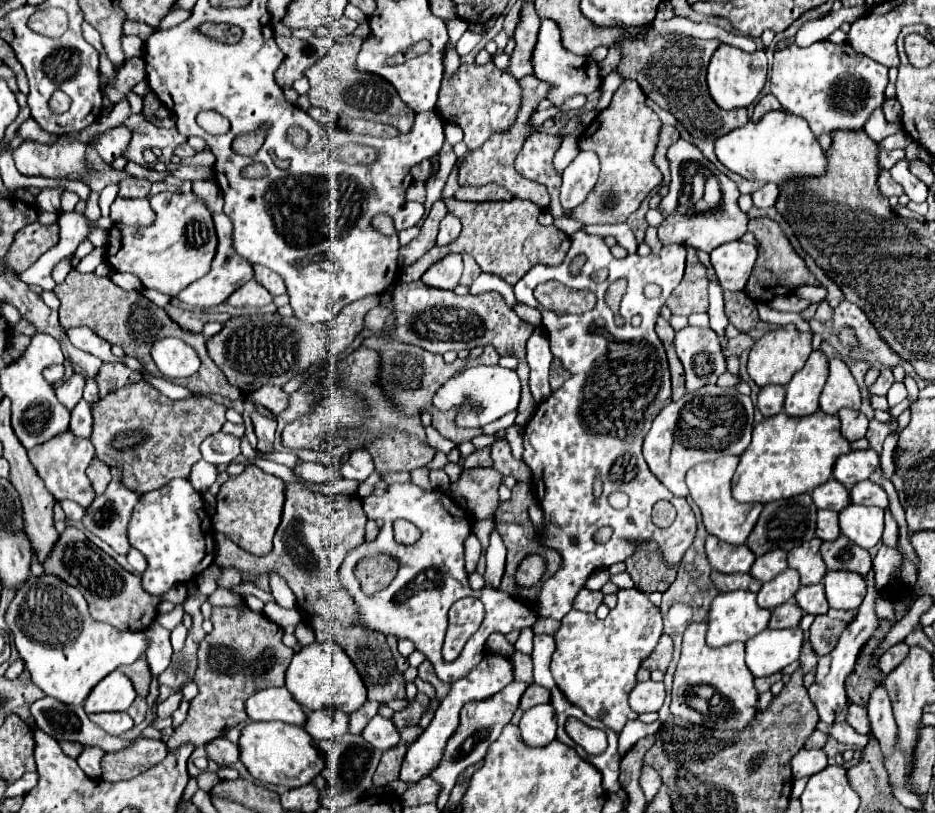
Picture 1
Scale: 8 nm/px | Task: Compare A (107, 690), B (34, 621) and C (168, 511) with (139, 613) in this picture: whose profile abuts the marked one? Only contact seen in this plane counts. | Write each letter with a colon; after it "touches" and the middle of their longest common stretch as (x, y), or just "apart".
A: apart
B: touches (87, 606)
C: touches (145, 590)

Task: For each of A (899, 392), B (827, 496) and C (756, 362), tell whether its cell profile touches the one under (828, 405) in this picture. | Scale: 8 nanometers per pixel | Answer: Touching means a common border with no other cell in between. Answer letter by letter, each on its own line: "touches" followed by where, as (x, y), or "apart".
A: apart
B: apart
C: apart

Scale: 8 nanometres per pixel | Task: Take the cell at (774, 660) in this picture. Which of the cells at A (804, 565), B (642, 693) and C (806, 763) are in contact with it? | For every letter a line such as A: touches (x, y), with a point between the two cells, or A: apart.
A: apart
B: apart
C: apart

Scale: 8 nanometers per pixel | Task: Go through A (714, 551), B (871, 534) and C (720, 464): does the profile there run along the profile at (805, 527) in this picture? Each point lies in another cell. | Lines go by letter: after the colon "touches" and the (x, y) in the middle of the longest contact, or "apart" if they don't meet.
A: touches (750, 549)
B: apart
C: touches (754, 525)

